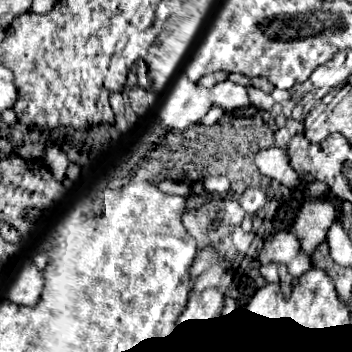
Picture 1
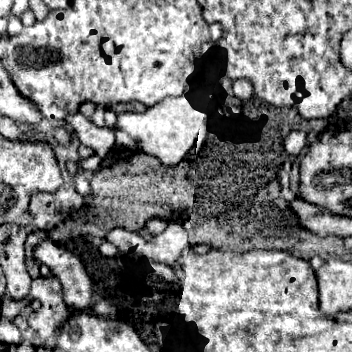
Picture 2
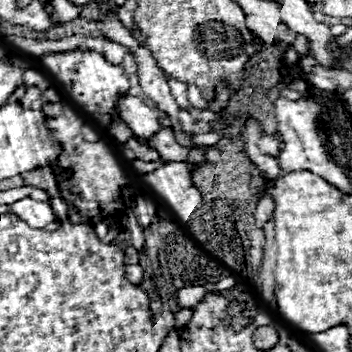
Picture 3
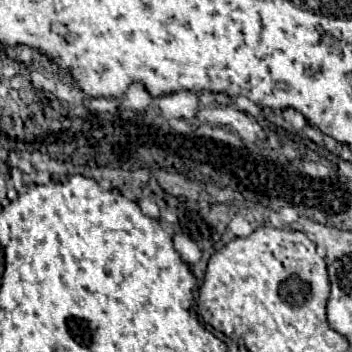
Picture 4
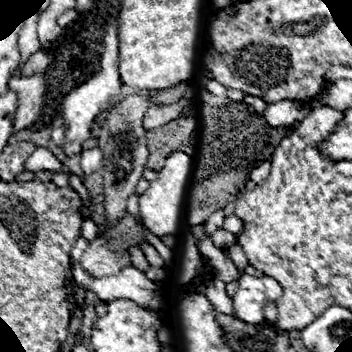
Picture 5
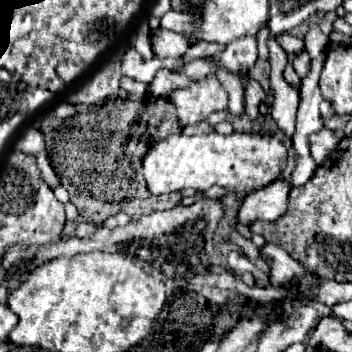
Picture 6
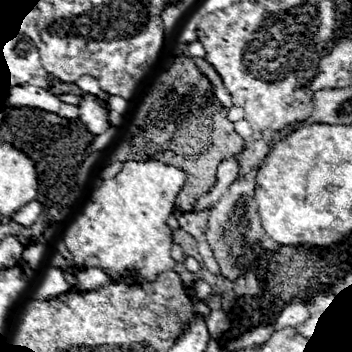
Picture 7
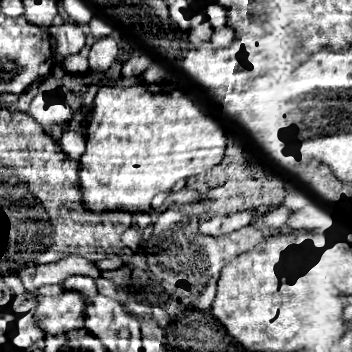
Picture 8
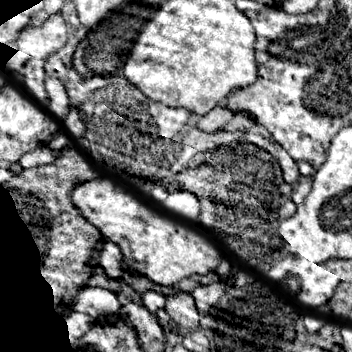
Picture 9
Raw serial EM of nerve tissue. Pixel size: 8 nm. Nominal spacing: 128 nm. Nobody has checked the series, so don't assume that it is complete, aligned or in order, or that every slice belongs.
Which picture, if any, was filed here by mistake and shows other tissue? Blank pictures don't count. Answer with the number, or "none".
4

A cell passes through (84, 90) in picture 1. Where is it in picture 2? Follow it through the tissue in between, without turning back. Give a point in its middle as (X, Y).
(258, 20)

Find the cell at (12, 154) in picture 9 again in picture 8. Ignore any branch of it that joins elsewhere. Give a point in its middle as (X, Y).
(64, 313)

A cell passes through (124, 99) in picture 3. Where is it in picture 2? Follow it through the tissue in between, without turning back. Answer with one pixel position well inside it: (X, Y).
(101, 139)

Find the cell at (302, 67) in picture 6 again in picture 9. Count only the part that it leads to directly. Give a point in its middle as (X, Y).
(151, 300)

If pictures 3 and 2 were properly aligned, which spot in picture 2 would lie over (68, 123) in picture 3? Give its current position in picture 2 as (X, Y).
(95, 21)

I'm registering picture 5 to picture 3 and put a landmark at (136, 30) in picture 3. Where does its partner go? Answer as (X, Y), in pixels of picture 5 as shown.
(67, 307)

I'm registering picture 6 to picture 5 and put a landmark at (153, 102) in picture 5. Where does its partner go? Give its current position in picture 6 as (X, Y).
(150, 249)

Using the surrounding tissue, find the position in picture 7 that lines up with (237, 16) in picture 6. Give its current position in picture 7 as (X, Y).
(22, 169)

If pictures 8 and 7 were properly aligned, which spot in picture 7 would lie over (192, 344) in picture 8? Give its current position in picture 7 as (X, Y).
(306, 283)

